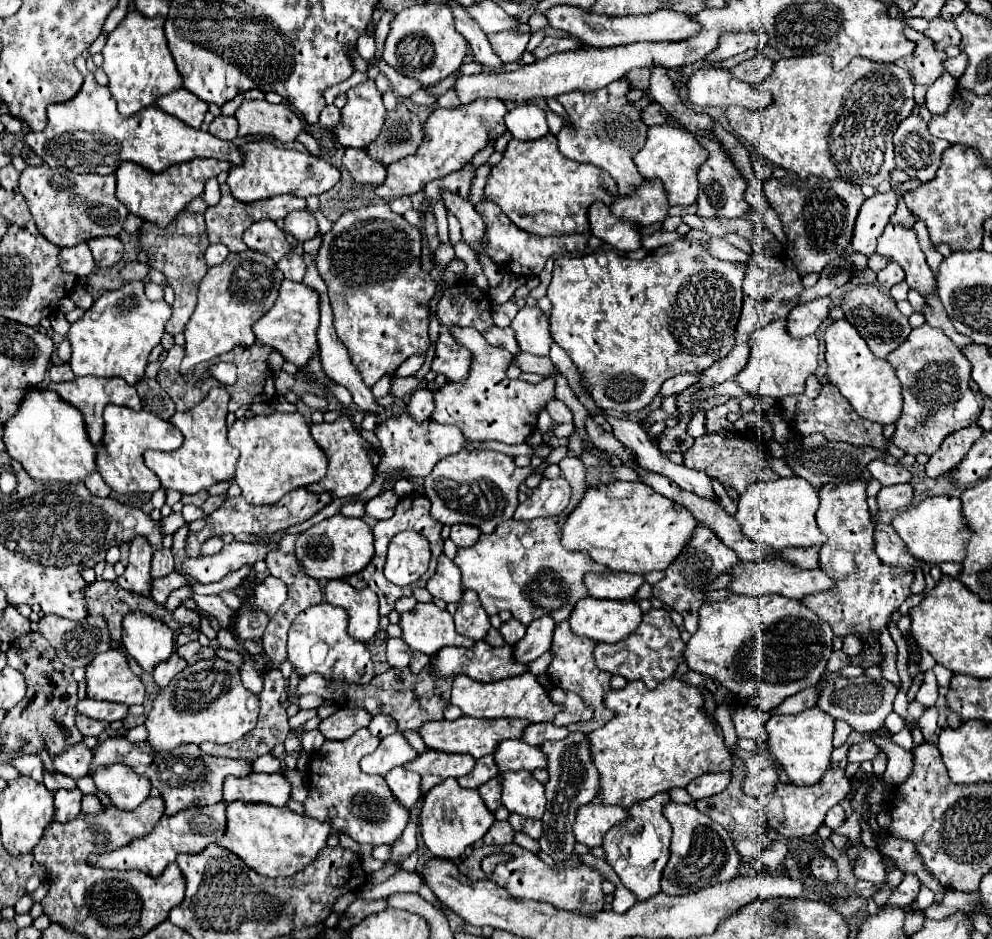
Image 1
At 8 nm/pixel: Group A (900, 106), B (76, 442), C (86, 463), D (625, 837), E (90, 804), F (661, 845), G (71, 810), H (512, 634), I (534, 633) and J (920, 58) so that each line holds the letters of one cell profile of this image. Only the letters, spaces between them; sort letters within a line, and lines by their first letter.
A
B C
D F
E
G
H
I
J

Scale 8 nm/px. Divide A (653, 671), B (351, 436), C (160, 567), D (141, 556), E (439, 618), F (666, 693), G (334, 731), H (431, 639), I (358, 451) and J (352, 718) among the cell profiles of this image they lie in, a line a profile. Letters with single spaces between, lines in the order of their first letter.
A
B I
C
D
E H
F
G J

